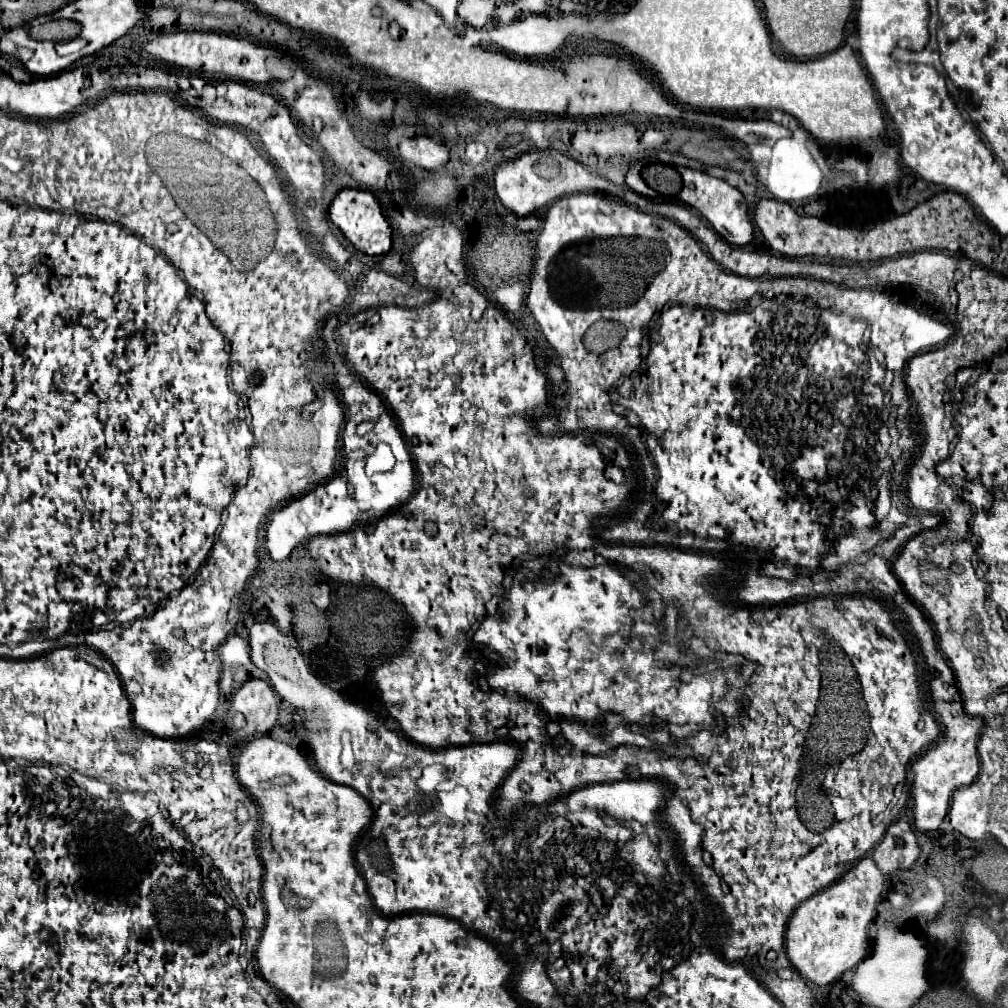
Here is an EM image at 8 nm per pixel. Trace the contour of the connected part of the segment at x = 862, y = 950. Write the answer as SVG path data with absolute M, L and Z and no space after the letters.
M862 857L842 879L798 905L788 921L786 955L804 979L816 985L828 985L866 957L866 927L874 917L876 903L882 898L884 884L884 875L874 859Z

